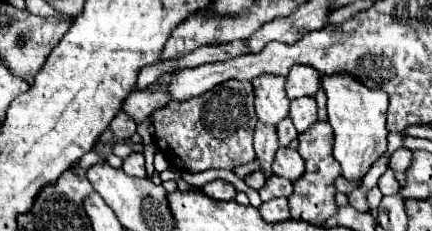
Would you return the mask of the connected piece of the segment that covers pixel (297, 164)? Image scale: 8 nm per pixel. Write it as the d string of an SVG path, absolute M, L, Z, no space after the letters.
M278 148L272 162L272 172L286 180L296 180L304 174L304 160L292 148Z

